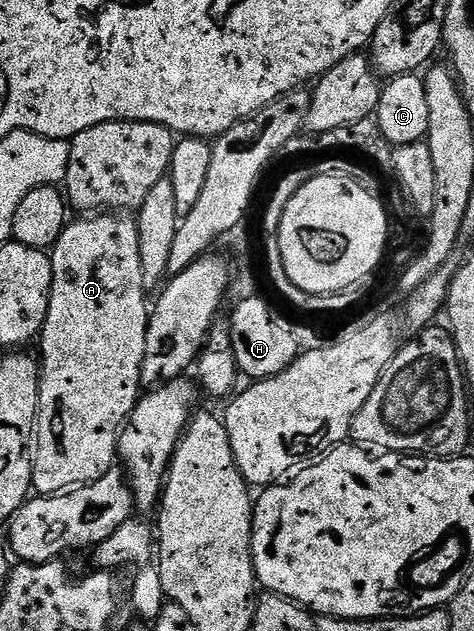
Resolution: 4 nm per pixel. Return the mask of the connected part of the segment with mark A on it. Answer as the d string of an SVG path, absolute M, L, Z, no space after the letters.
M102 212L97 216L81 217L80 220L80 222L71 221L67 225L50 254L52 288L50 289L48 316L40 335L42 358L40 357L41 374L38 379L38 421L36 423L36 449L32 454L34 464L32 486L42 496L69 492L79 486L88 486L91 482L100 480L110 470L115 469L118 458L118 437L121 436L122 428L135 406L138 405L140 397L141 362L145 359L145 334L148 332L151 311L148 309L148 304L146 308L148 291L144 284L140 264L138 223L133 217L123 216L118 212Z

